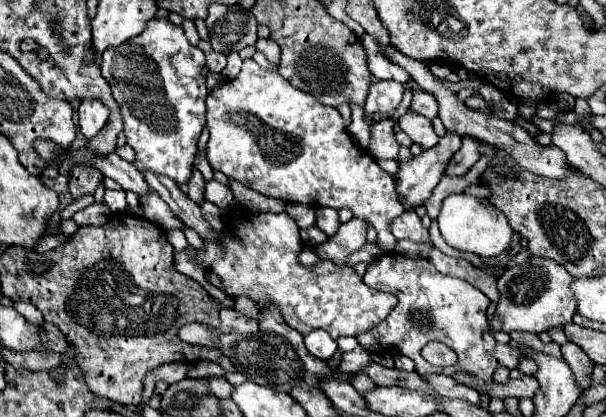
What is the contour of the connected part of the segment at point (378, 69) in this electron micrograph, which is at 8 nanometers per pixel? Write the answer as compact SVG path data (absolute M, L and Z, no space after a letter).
M366 33L366 35L362 35L362 43L368 51L368 67L370 67L370 71L376 79L394 79L394 81L400 81L400 83L410 81L408 71L400 69L400 65L396 65L394 61L388 61L388 57L384 57L384 51L374 41L374 37L370 37Z

